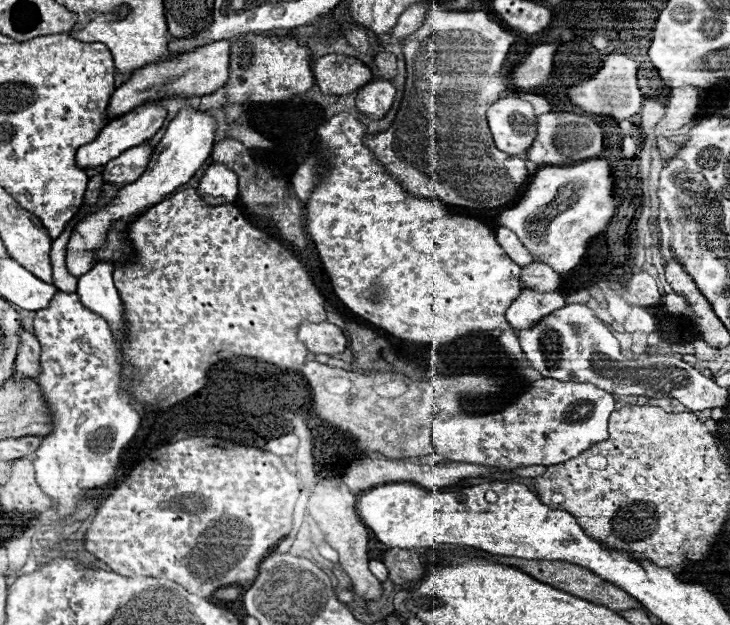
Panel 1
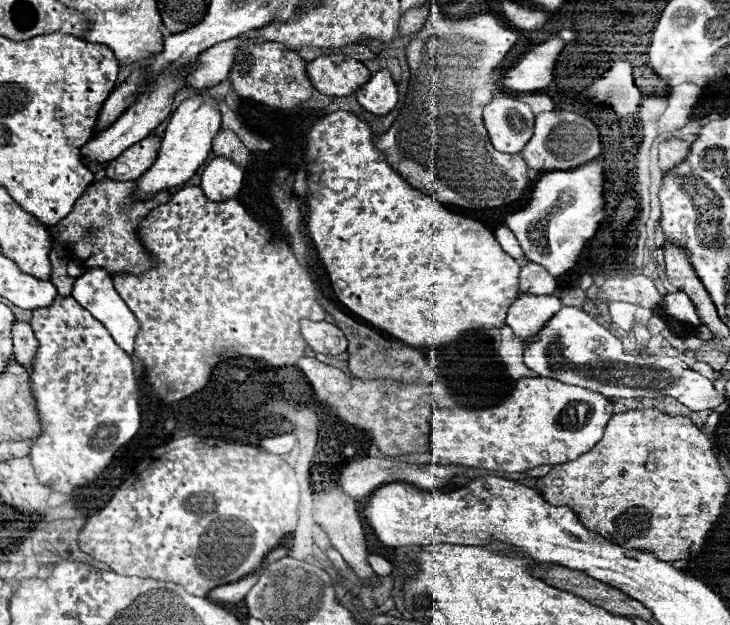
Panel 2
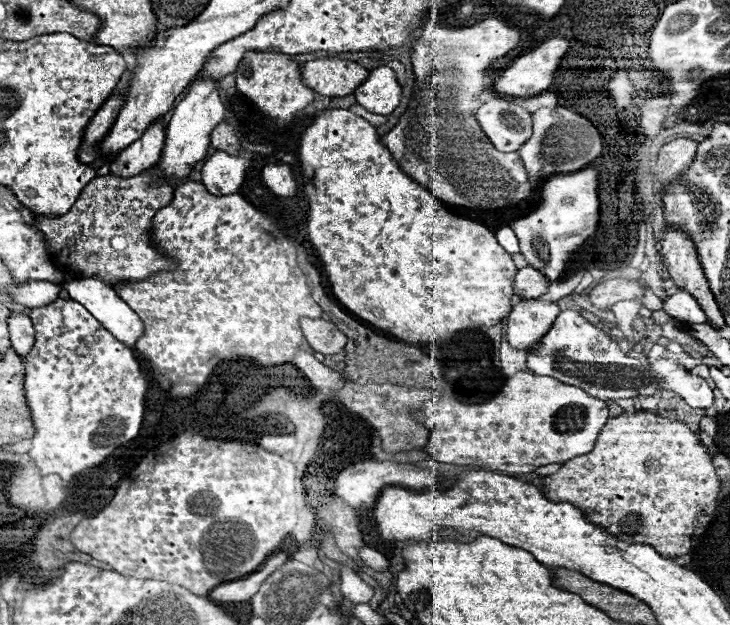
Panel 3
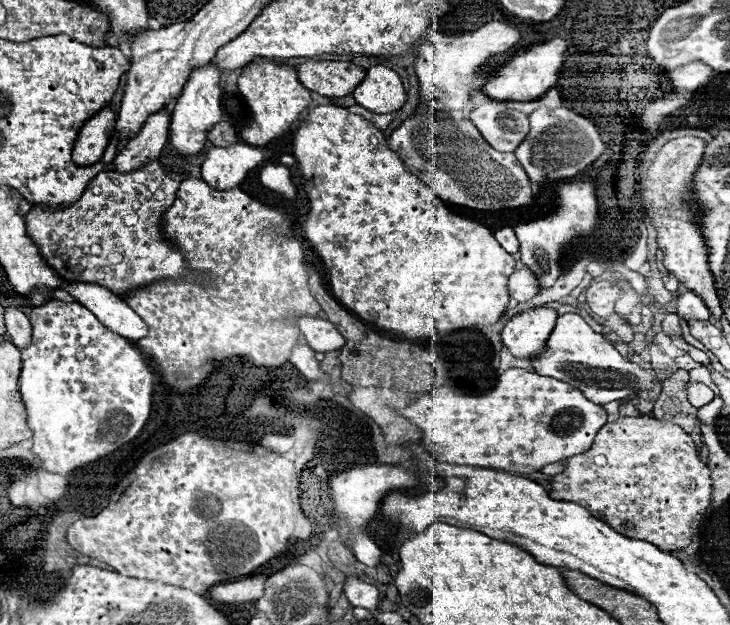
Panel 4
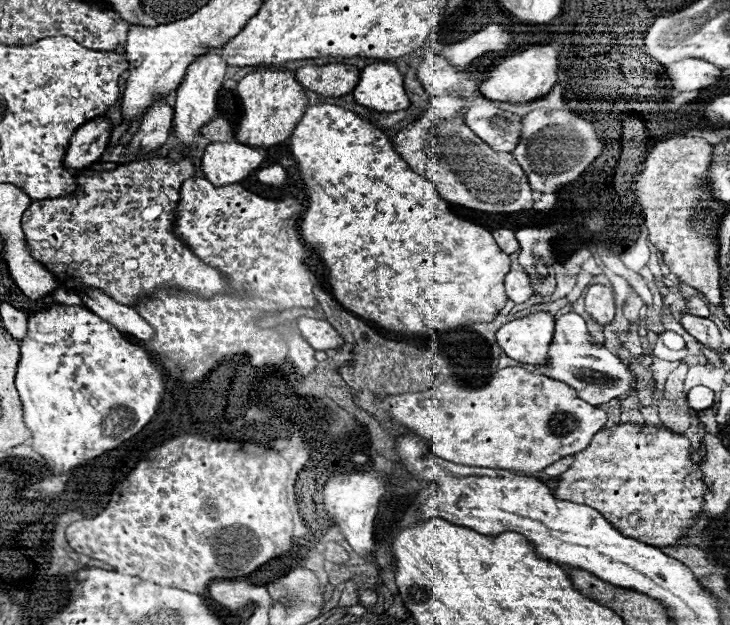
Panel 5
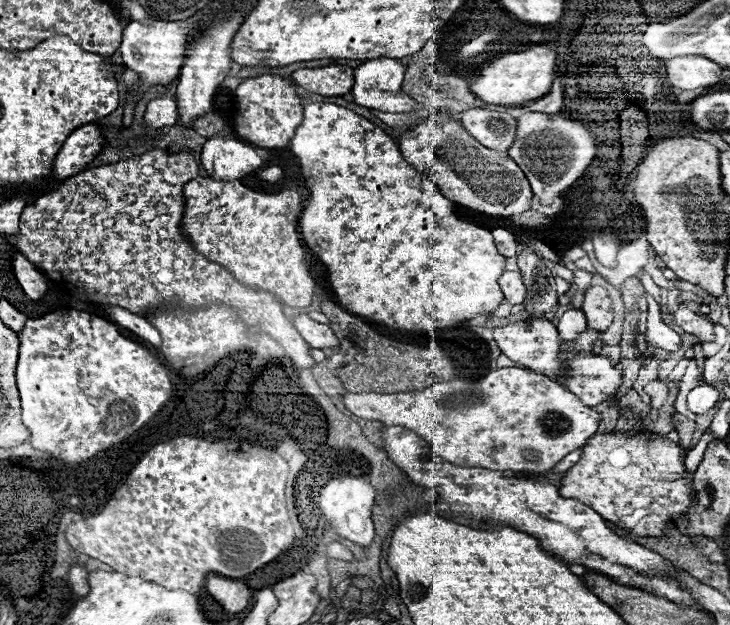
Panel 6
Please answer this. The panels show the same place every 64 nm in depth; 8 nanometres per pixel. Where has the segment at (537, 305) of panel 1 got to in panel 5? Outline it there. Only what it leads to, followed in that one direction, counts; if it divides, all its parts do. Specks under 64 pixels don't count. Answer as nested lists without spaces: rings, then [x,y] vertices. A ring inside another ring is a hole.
[[[534,312],[526,318],[504,324],[496,332],[496,342],[508,358],[522,364],[544,366],[548,364],[552,334],[554,316],[550,316],[548,312]]]

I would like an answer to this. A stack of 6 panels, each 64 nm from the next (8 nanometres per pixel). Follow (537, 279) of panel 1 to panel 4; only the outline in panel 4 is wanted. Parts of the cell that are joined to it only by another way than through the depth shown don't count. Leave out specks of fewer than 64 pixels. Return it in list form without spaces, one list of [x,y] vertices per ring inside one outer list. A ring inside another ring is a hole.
[[[522,268],[522,270],[516,270],[510,278],[508,278],[508,292],[514,300],[518,302],[526,302],[530,298],[534,298],[540,288],[538,288],[538,280],[536,276],[528,270],[528,268]]]

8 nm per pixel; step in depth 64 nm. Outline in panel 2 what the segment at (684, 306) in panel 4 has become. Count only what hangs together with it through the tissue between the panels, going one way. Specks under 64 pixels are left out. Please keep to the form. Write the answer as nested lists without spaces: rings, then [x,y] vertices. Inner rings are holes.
[[[684,292],[666,294],[662,308],[666,310],[666,314],[670,314],[678,320],[684,320],[684,322],[690,322],[690,324],[696,324],[696,322],[700,324],[698,314],[696,314],[696,306],[692,304],[692,300]]]

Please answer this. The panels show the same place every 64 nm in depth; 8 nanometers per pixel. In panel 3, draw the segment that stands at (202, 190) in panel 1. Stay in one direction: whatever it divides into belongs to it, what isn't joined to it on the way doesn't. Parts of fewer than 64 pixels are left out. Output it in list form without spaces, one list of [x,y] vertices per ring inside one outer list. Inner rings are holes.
[[[216,150],[202,166],[202,184],[216,196],[238,192],[246,170],[256,160],[256,154],[250,150],[240,150],[238,154],[226,154]]]

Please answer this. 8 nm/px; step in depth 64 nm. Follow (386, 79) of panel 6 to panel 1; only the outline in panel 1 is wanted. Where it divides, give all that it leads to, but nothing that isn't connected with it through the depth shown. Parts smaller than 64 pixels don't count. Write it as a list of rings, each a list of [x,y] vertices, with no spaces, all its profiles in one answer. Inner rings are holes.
[[[378,78],[368,82],[364,88],[360,88],[356,96],[356,108],[368,118],[380,120],[390,110],[394,96],[396,96],[396,88],[392,86],[392,82]]]

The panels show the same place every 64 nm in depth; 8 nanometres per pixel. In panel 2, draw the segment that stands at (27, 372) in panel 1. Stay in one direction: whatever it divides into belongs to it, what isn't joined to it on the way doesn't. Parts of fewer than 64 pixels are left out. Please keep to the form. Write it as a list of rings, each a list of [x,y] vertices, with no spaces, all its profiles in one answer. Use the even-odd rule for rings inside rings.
[[[16,320],[14,326],[12,326],[12,342],[14,342],[14,358],[22,366],[30,368],[32,358],[34,358],[34,354],[38,350],[38,342],[34,338],[32,326],[28,322],[24,322],[24,320]]]

